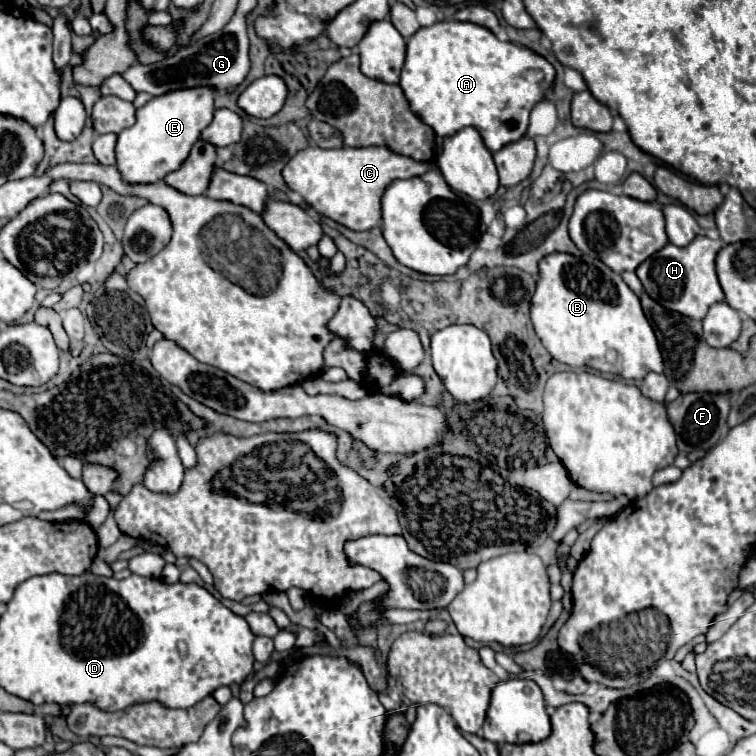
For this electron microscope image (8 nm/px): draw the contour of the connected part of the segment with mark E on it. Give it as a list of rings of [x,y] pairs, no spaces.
[[[180,88],[176,92],[166,92],[164,96],[154,96],[142,108],[136,110],[136,124],[118,134],[116,144],[116,166],[122,172],[124,182],[158,182],[168,172],[178,170],[186,160],[192,144],[200,138],[200,132],[212,122],[216,88]]]

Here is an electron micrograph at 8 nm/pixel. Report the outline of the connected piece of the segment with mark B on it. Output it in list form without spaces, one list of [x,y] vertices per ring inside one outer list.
[[[548,254],[540,260],[540,278],[532,296],[530,318],[536,336],[562,364],[572,368],[588,366],[598,372],[618,374],[628,380],[642,380],[650,370],[662,372],[662,354],[638,296],[602,260]]]

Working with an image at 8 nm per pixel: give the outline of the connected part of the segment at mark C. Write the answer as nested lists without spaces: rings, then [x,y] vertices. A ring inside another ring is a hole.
[[[308,146],[286,164],[282,176],[290,190],[298,192],[316,212],[344,224],[350,230],[368,230],[380,224],[380,200],[394,180],[420,176],[432,168],[436,168],[436,160],[412,160],[410,156],[400,156],[384,146],[342,146],[332,150]]]

